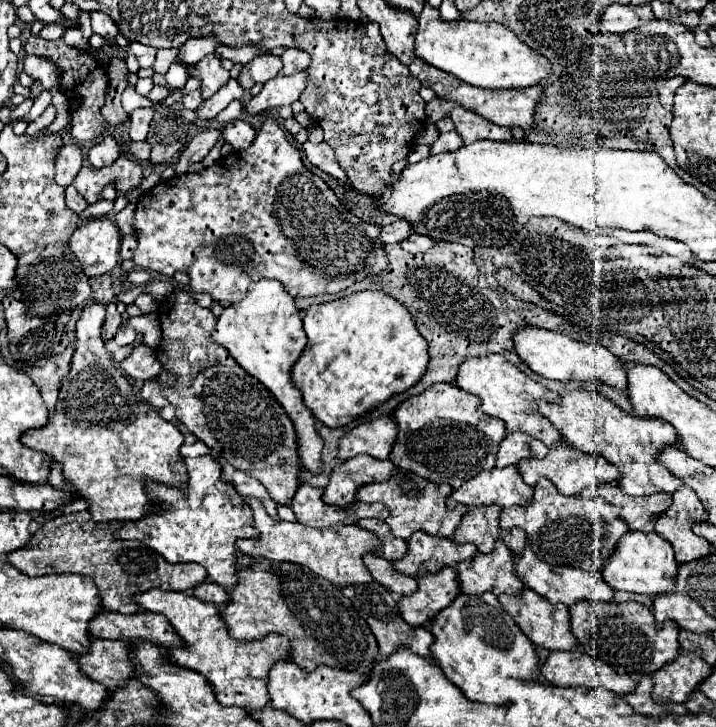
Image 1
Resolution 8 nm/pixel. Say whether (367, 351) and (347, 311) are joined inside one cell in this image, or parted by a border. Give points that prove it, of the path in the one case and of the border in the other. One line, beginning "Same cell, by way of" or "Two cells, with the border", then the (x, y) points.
Same cell, by way of (367, 347)

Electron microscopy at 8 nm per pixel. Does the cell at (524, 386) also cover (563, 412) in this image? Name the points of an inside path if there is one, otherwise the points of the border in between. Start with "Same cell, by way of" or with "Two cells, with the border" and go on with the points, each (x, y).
Two cells, with the border (560, 397), (557, 404), (549, 404), (547, 401), (539, 400), (538, 409), (565, 437), (565, 443)

